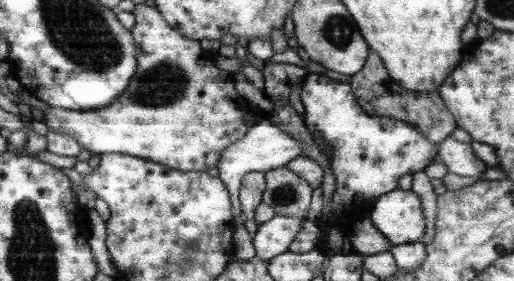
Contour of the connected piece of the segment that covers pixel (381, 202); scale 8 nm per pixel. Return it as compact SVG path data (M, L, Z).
M397 188L379 196L369 209L373 225L392 245L414 244L425 235L425 213L413 190Z

